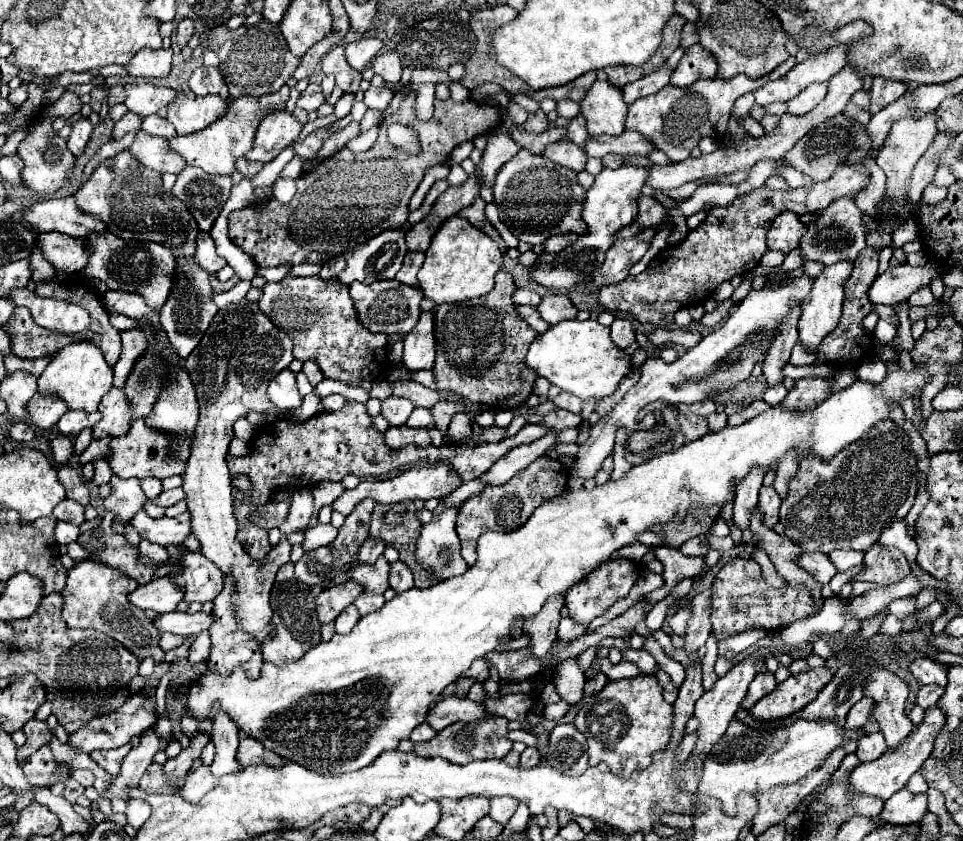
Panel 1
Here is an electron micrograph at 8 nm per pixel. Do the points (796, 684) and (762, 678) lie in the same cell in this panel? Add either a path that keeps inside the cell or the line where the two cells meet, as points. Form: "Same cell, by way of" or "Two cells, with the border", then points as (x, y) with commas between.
Two cells, with the border (750, 710), (751, 707), (755, 706), (755, 703), (757, 703), (759, 699), (762, 699), (763, 697), (765, 697), (765, 695), (772, 693), (778, 684)

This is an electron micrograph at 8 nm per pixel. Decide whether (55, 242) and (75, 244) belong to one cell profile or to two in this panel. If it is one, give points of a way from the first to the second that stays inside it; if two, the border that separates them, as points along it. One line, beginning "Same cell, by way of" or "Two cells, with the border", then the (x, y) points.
Same cell, by way of (65, 241)

